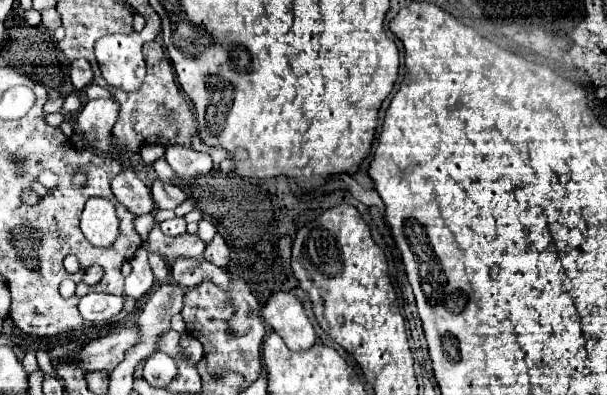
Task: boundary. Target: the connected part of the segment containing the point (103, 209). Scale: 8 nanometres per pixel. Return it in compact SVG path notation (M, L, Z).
M88 199L81 214L80 228L91 245L103 249L111 247L119 235L119 219L113 203L107 199Z

